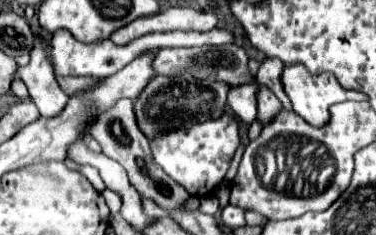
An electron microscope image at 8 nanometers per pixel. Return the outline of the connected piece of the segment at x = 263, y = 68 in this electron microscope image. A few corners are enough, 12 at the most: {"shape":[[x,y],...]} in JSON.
{"shape":[[279,59],[259,61],[255,79],[279,97],[285,109],[291,103],[283,91]]}

